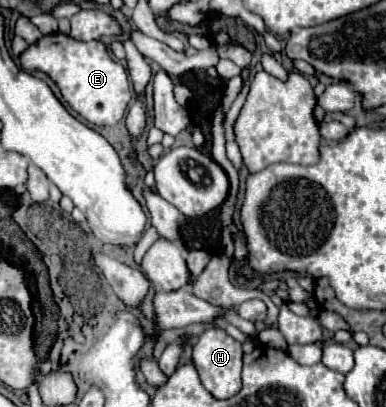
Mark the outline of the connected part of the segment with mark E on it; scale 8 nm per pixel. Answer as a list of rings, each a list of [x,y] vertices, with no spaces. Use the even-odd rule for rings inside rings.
[[[49,34],[31,44],[21,56],[21,68],[27,72],[45,72],[61,90],[67,104],[95,126],[115,126],[127,112],[131,88],[125,68],[113,60],[107,46],[99,40],[79,42],[67,34]]]

